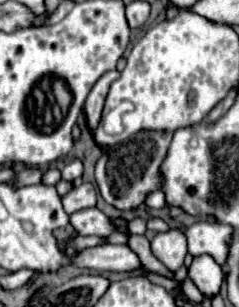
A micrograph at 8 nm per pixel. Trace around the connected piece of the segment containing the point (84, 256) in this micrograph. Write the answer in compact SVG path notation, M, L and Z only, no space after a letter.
M120 244L86 248L72 258L72 264L92 270L118 270L118 272L132 272L142 268L138 254L130 250L130 246L120 246Z

